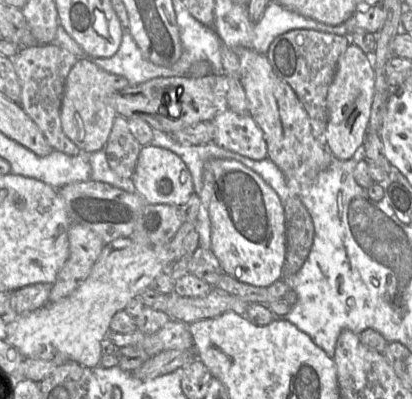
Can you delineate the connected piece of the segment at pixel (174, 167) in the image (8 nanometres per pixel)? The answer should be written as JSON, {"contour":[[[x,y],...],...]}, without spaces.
{"contour":[[[153,145],[141,148],[131,180],[136,193],[147,204],[181,206],[194,192],[192,176],[184,161],[170,150]]]}

